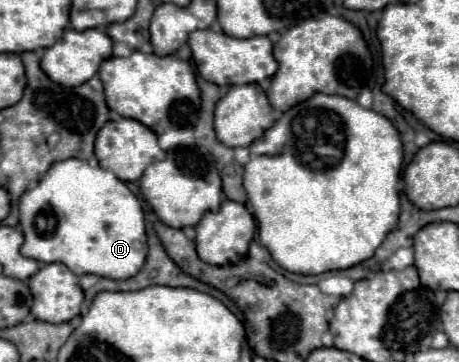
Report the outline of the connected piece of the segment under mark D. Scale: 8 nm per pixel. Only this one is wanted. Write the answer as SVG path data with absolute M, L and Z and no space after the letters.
M82 159L56 161L38 181L38 185L20 197L20 227L24 233L24 257L40 263L64 263L78 277L92 273L124 281L134 277L146 263L148 243L140 201L114 173Z

